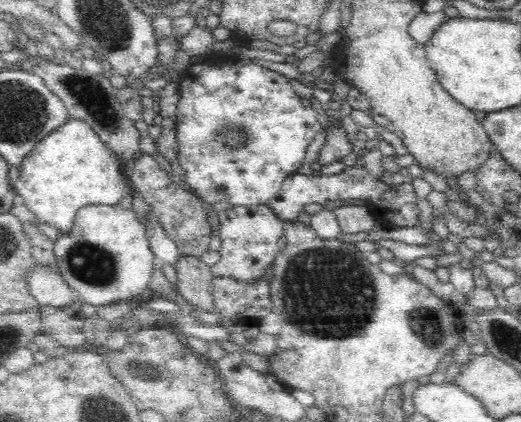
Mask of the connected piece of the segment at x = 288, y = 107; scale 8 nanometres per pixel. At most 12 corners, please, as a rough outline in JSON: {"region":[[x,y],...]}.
{"region":[[235,54],[183,71],[178,163],[202,202],[266,204],[324,129]]}

